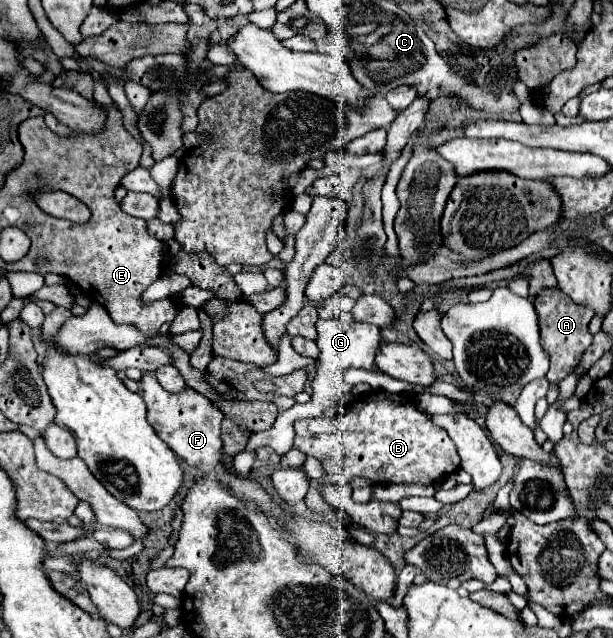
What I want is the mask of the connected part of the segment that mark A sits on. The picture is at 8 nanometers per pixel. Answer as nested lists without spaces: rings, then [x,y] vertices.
[[[560,288],[540,290],[534,298],[534,308],[540,324],[540,342],[550,358],[550,370],[546,378],[548,382],[558,384],[568,376],[568,372],[572,372],[580,354],[592,344],[592,334],[588,332],[588,324],[594,312],[590,308],[580,308],[580,304],[570,300],[570,296],[566,296]]]

